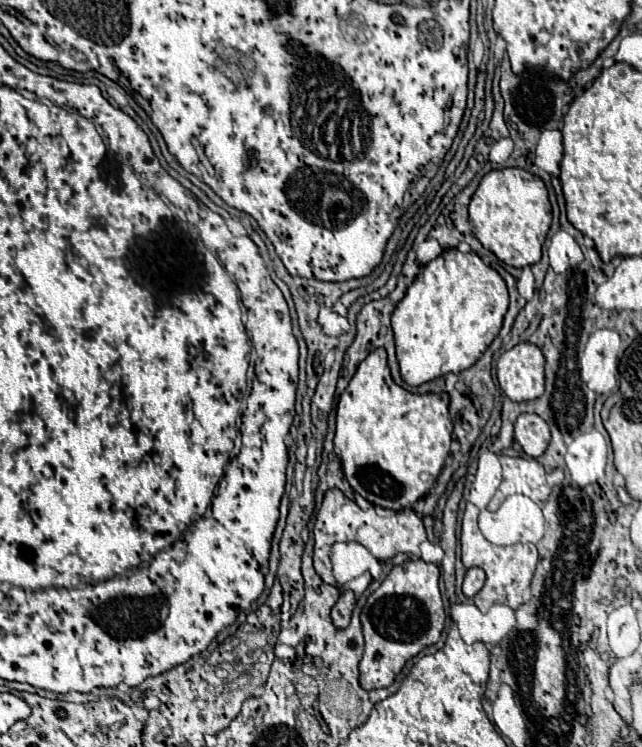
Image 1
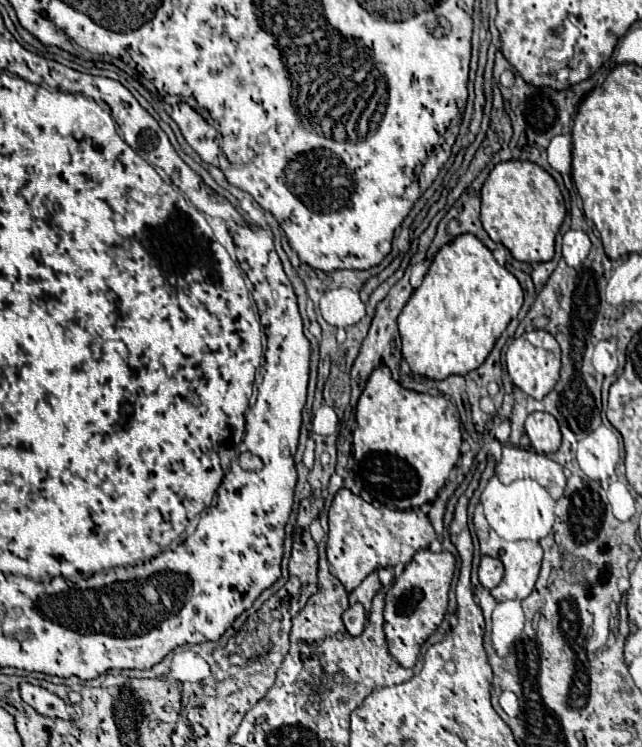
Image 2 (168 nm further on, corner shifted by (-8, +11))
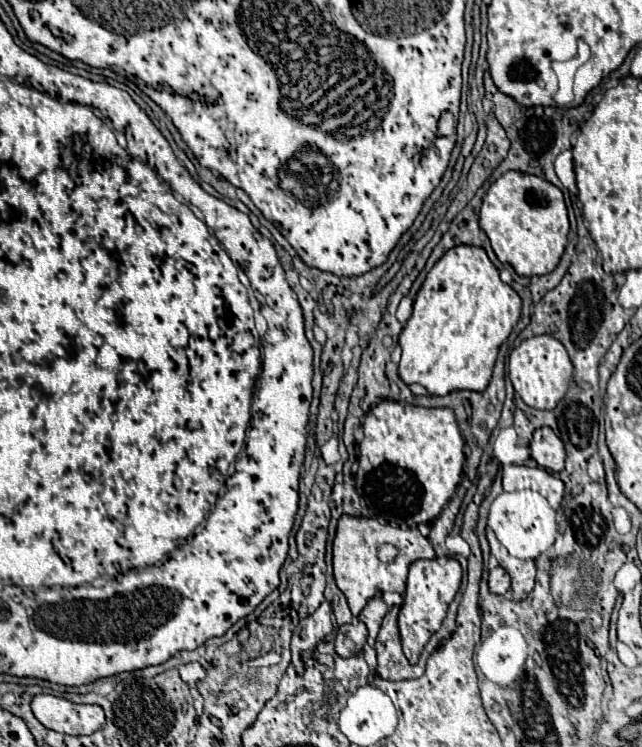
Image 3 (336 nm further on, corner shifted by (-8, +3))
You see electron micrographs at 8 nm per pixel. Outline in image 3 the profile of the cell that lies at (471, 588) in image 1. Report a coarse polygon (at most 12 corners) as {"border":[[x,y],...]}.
{"border":[[502,567],[490,571],[490,591],[504,595],[510,575]]}

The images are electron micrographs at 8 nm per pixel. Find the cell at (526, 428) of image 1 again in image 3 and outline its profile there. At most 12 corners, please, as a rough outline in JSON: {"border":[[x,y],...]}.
{"border":[[548,427],[530,443],[532,459],[546,471],[564,469],[566,451]]}

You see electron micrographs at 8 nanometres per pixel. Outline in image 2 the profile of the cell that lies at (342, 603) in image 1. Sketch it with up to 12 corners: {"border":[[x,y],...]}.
{"border":[[362,603],[344,611],[346,631],[360,635],[366,621]]}

